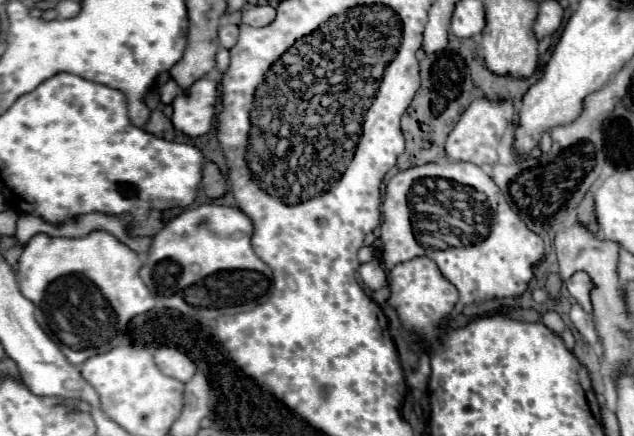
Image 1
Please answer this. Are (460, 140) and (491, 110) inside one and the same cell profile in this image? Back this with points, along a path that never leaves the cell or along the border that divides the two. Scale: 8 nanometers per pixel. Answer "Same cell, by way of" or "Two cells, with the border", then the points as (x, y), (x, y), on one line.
Same cell, by way of (474, 128)

